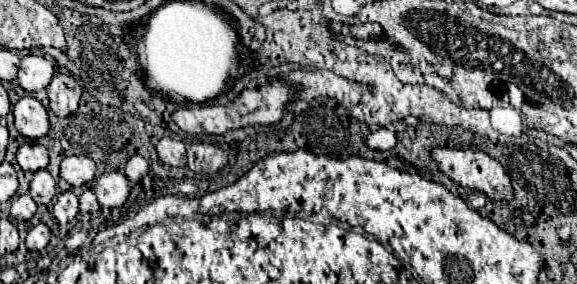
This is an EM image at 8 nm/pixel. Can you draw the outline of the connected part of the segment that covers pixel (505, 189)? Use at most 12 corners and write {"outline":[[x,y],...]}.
{"outline":[[434,148],[456,184],[510,202],[508,174],[480,150]]}

